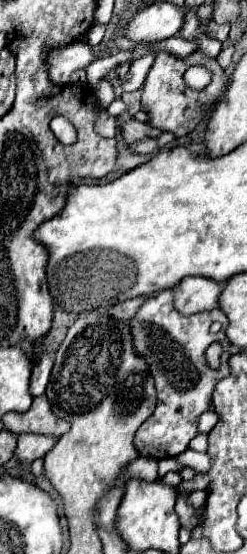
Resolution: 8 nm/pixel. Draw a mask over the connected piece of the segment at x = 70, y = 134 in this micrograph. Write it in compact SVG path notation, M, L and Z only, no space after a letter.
M59 115L53 117L51 129L53 129L55 137L57 137L63 145L73 145L73 143L77 141L77 131L75 131L75 127L71 125L71 121L65 119L65 117L59 117Z

